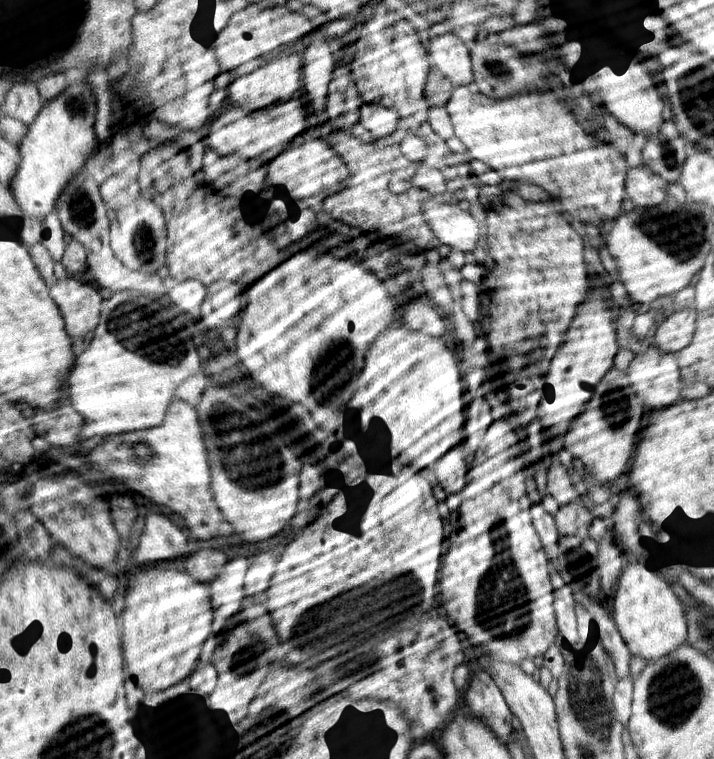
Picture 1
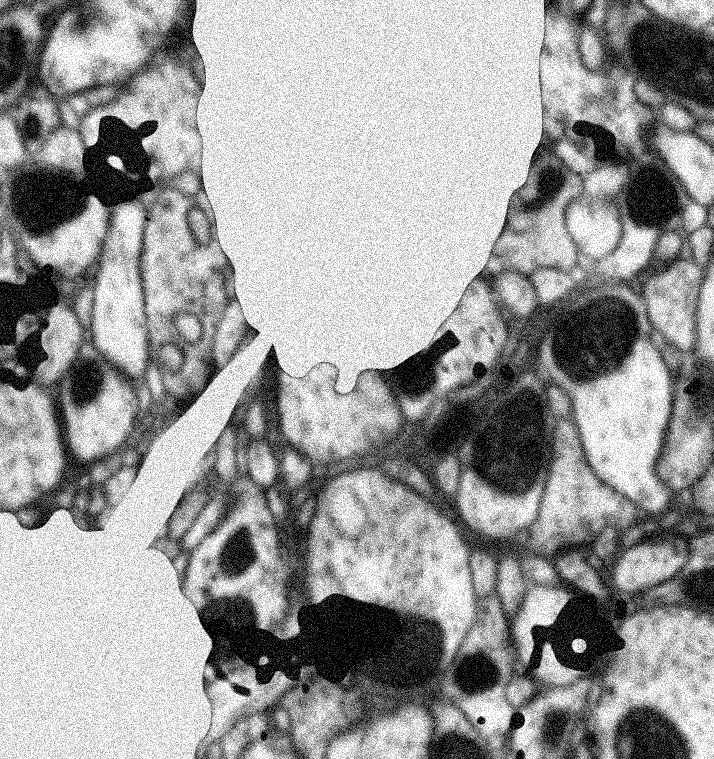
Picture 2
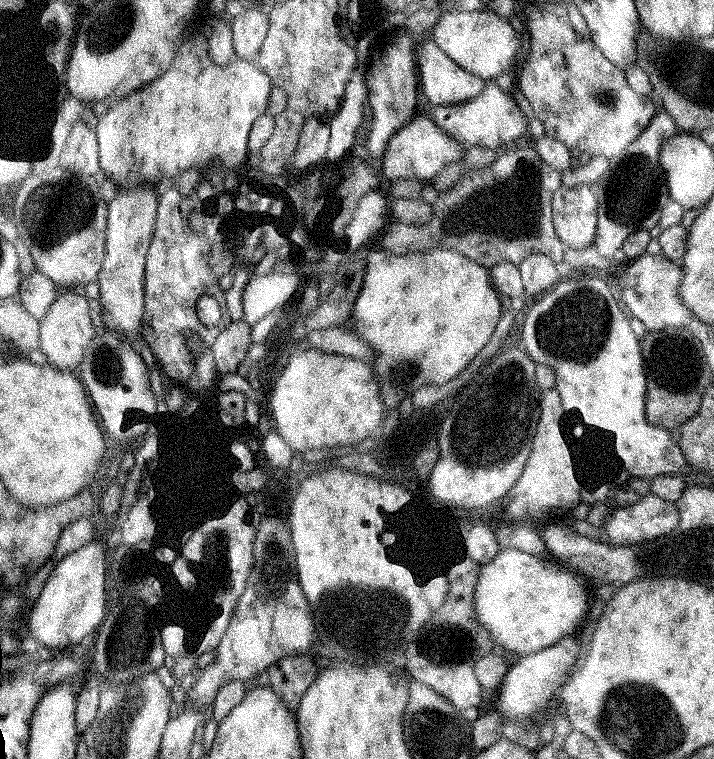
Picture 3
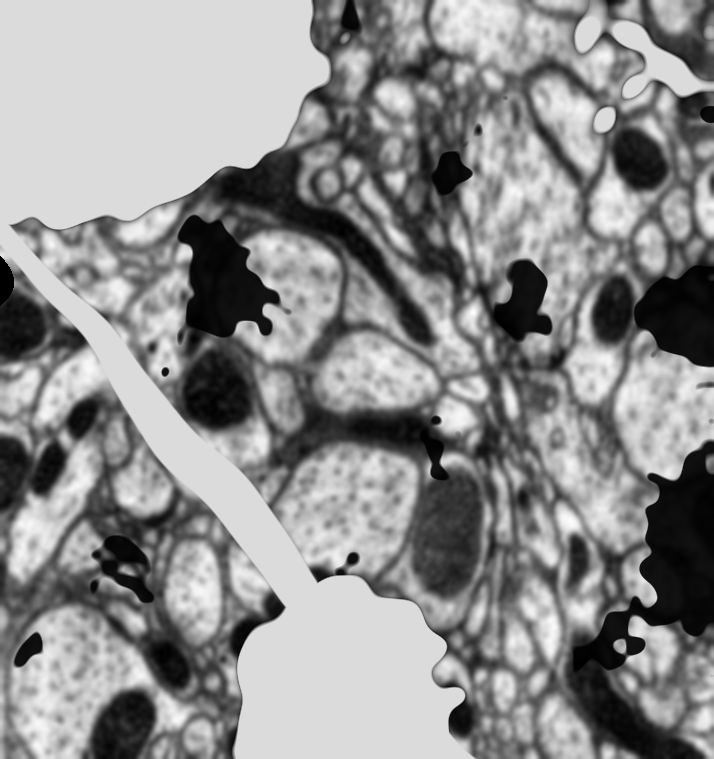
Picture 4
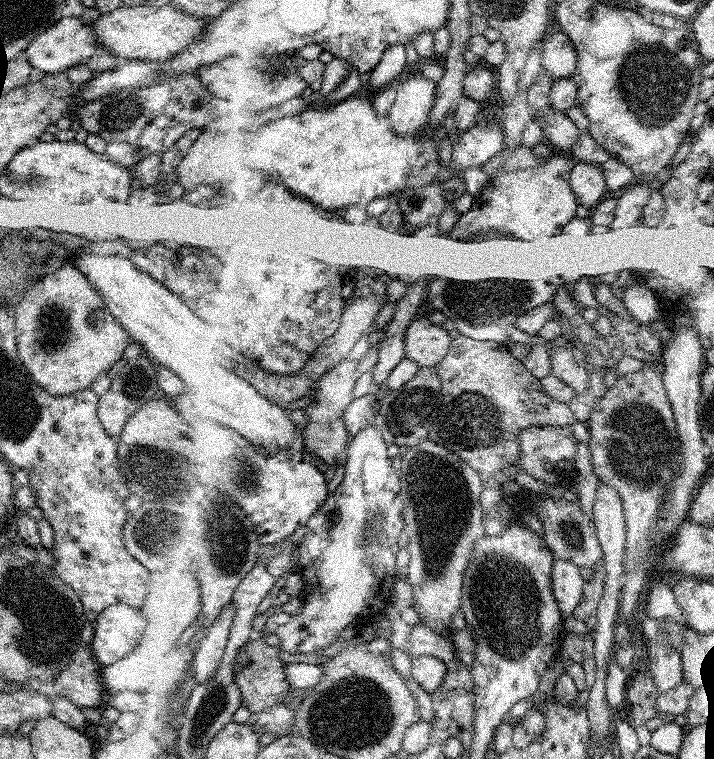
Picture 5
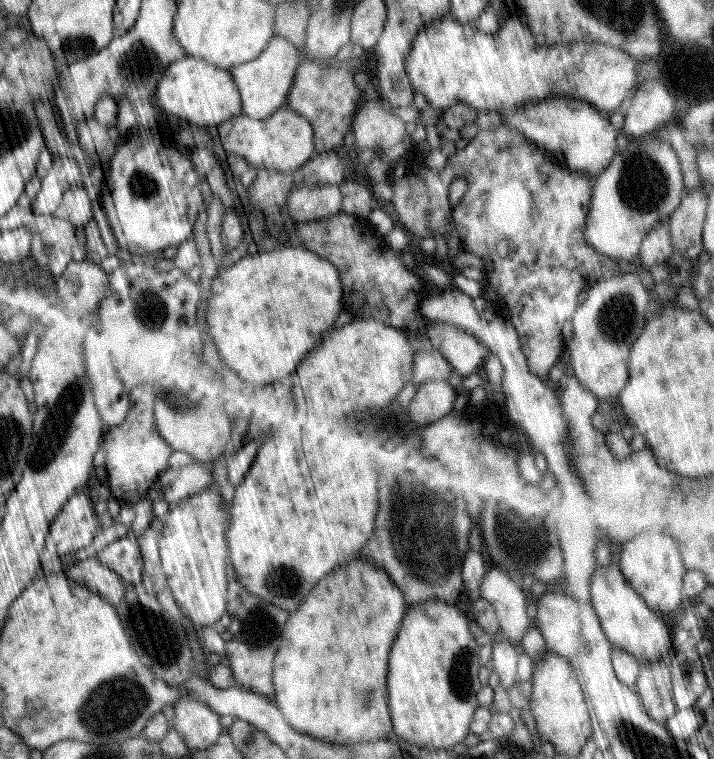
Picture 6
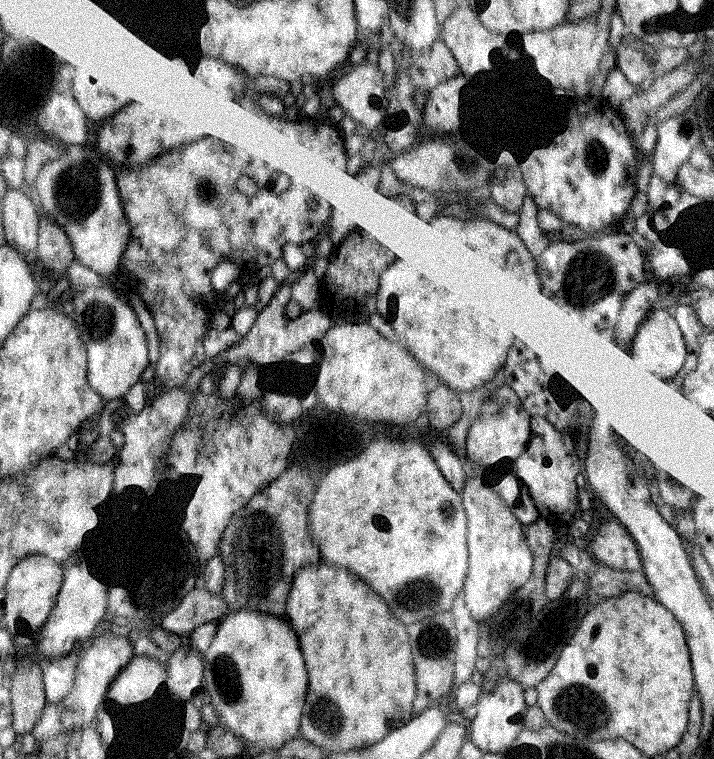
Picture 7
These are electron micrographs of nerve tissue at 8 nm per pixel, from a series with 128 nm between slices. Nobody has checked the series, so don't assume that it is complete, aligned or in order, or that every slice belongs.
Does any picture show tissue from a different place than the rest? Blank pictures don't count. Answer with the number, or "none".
5

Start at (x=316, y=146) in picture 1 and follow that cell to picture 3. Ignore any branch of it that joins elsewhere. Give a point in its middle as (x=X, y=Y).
(x=419, y=153)

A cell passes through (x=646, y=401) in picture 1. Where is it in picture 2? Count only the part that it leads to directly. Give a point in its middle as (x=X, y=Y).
(x=54, y=345)

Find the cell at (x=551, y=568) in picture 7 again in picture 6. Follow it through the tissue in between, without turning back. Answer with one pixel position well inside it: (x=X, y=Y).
(x=123, y=558)

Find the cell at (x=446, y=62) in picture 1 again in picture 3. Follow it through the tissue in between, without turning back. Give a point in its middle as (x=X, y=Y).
(x=249, y=30)

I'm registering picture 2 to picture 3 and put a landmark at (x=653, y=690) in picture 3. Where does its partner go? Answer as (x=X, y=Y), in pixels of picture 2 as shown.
(x=650, y=715)

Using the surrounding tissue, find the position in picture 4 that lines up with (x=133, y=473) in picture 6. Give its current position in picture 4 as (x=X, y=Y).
(x=137, y=502)

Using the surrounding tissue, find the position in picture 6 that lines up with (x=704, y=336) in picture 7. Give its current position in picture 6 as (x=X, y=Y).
(x=14, y=355)

